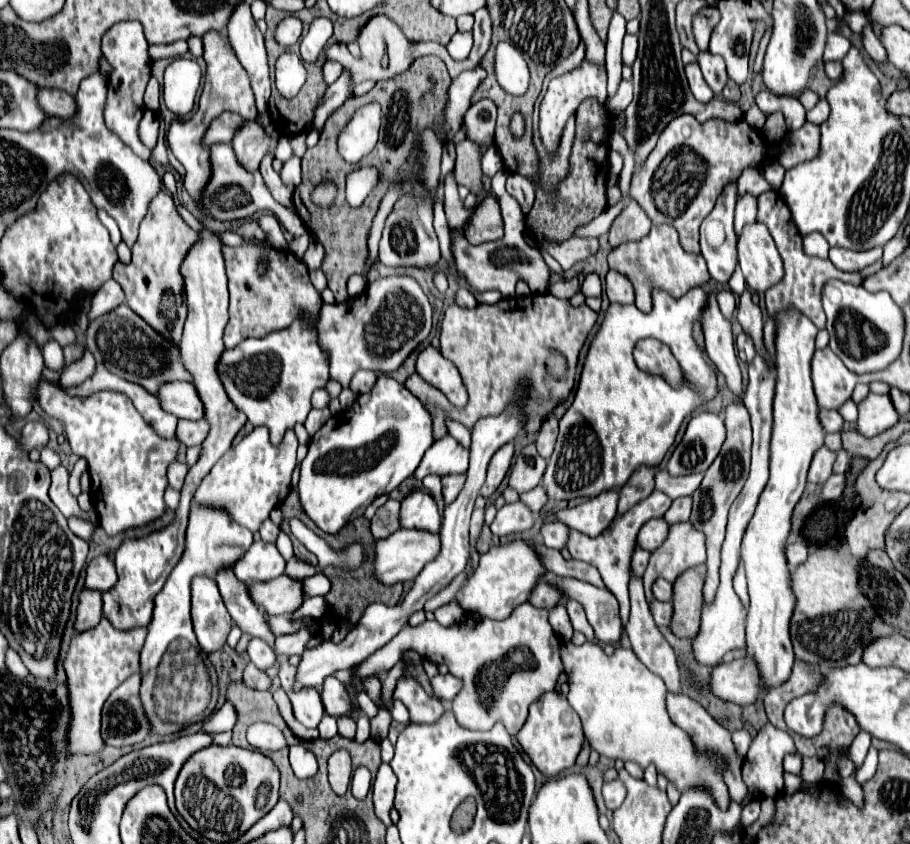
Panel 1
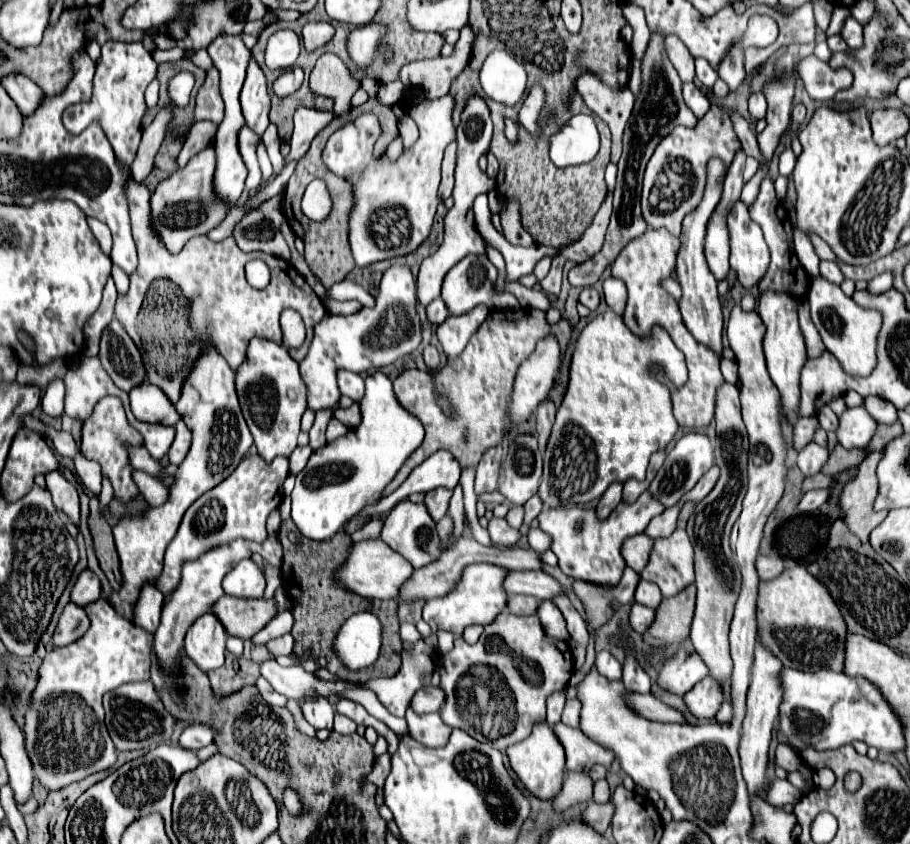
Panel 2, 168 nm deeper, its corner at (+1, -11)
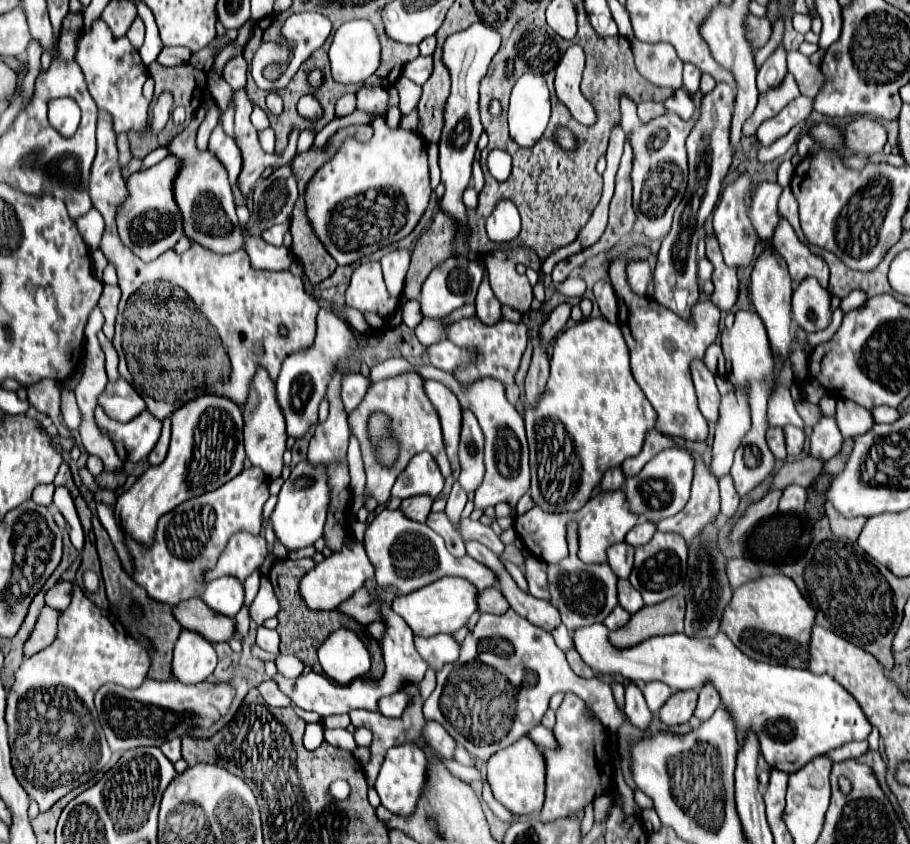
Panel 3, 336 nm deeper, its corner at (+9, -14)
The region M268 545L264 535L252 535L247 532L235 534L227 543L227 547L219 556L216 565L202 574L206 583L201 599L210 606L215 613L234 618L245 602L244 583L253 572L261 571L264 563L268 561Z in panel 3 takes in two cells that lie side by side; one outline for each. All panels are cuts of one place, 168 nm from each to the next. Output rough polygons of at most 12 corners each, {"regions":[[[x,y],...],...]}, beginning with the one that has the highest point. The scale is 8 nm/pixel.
{"regions":[[[263,534],[229,539],[206,583],[232,575],[245,581],[262,570],[268,555]],[[232,575],[206,582],[201,599],[234,618],[245,602],[243,581]]]}

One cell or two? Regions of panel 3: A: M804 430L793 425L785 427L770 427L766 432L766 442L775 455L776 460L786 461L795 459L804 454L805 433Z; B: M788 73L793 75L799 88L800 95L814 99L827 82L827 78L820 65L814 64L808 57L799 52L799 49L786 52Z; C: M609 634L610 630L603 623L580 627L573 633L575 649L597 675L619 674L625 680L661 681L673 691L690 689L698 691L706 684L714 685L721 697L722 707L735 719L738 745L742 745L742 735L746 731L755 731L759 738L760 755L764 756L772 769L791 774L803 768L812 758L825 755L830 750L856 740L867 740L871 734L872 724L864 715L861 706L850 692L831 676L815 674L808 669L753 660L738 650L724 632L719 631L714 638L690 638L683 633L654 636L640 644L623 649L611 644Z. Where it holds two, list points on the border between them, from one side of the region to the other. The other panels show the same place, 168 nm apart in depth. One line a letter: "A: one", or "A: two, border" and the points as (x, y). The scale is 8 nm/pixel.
A: two, border (782, 427), (786, 453), (789, 457)
B: one
C: one

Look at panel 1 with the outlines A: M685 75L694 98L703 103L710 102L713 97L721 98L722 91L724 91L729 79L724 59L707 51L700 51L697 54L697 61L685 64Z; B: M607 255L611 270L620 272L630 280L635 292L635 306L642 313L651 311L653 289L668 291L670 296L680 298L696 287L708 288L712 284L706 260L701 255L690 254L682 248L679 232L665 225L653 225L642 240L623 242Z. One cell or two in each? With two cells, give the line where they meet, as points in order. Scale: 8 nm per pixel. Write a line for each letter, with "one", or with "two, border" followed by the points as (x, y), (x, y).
A: two, border (697, 61), (696, 63), (699, 66), (703, 79), (715, 96)
B: one

